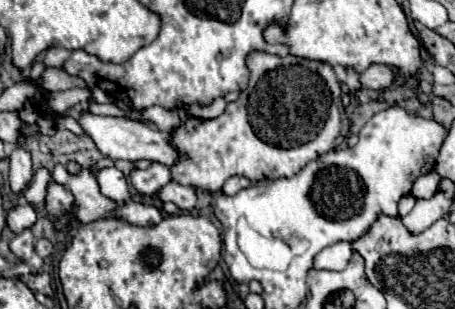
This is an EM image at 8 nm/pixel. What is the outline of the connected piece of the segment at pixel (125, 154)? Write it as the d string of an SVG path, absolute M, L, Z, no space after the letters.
M82 112L78 118L78 124L82 126L84 134L94 140L96 148L104 156L110 156L112 160L130 160L130 162L150 160L150 162L172 166L180 158L176 146L172 146L170 134L160 132L148 124L142 124L140 120L132 120L124 116L94 116L90 112Z

